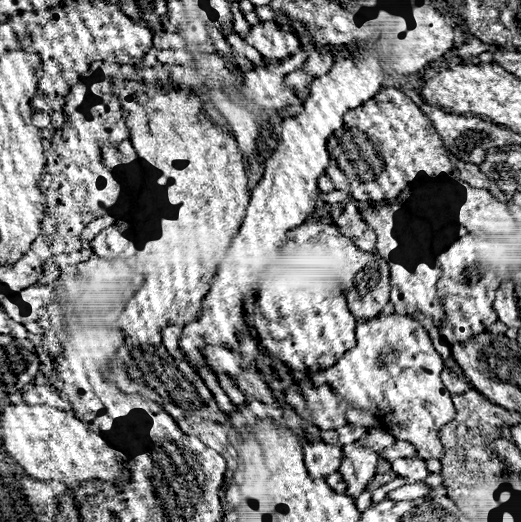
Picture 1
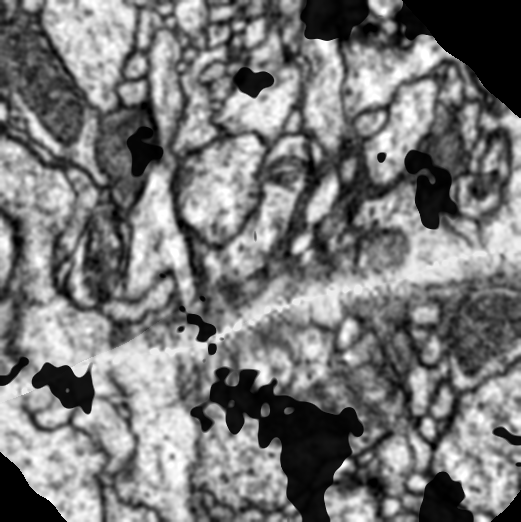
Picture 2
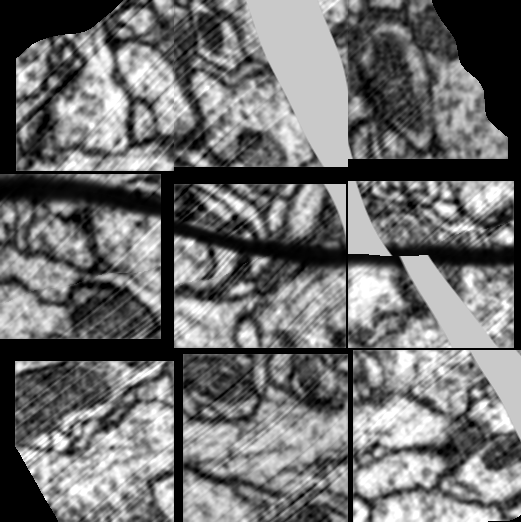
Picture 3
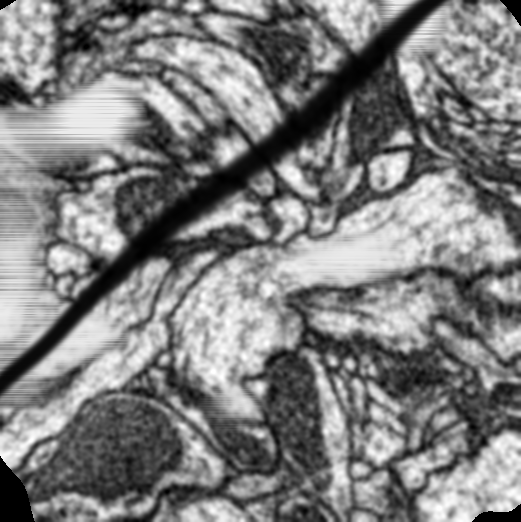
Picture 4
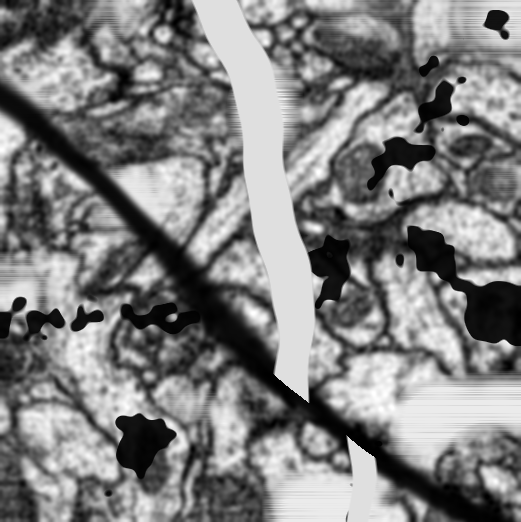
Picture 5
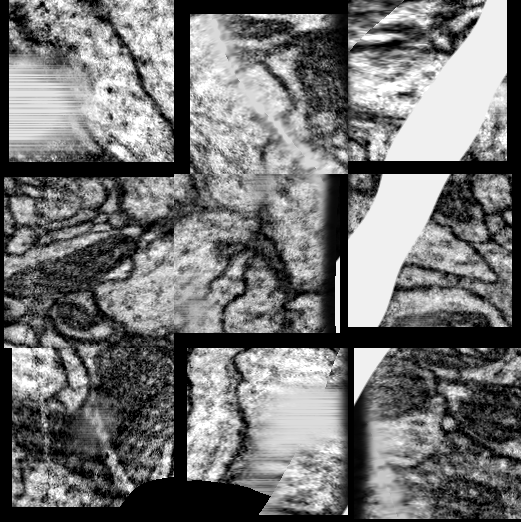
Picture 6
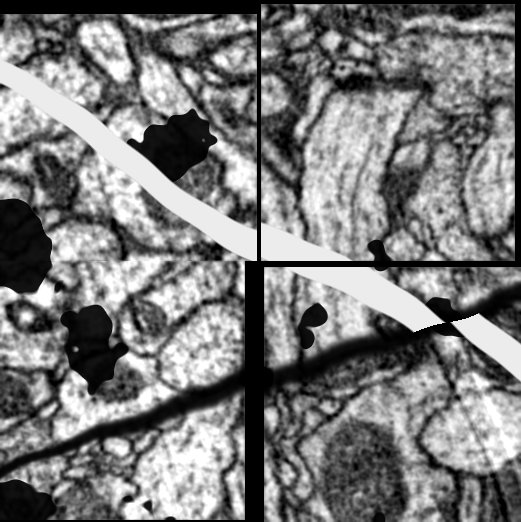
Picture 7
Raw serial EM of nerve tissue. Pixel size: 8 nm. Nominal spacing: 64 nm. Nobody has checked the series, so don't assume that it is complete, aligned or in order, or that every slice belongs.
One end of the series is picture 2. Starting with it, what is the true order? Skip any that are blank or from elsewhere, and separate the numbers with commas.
2, 3, 5, 1, 7, 4, 6

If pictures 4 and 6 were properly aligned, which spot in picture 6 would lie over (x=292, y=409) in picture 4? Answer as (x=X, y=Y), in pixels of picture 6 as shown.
(x=92, y=266)

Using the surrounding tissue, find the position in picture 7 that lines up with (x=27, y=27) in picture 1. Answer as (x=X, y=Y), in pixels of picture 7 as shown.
(x=504, y=53)

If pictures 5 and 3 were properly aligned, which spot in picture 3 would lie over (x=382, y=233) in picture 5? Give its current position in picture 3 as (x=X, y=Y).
(x=199, y=154)

